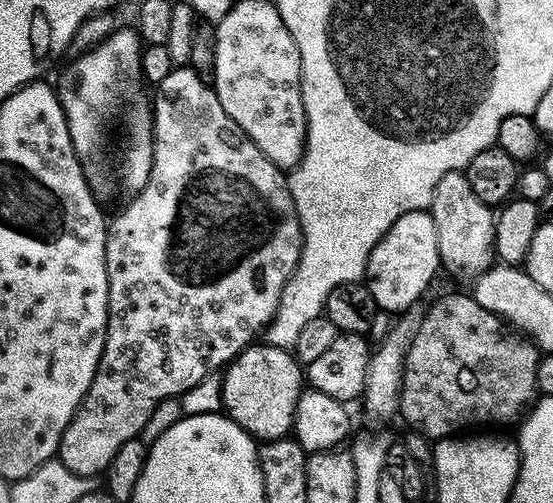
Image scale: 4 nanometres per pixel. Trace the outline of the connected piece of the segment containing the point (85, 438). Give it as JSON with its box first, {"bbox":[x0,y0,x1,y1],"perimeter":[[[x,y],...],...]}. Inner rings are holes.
{"bbox":[59,66,303,478],"perimeter":[[[175,66],[171,70],[171,74],[167,74],[167,78],[163,78],[163,82],[159,82],[155,86],[157,97],[152,97],[151,100],[151,119],[153,122],[153,165],[151,166],[151,174],[149,181],[141,187],[141,191],[132,197],[133,200],[117,217],[112,217],[111,223],[107,228],[107,235],[105,238],[105,261],[107,262],[107,278],[109,279],[109,317],[107,318],[107,330],[105,331],[105,349],[101,355],[101,361],[97,367],[95,378],[91,382],[91,386],[87,390],[85,400],[81,407],[78,408],[77,413],[73,415],[73,420],[69,423],[63,438],[61,439],[61,446],[59,449],[59,458],[65,465],[72,470],[76,476],[83,476],[86,478],[100,477],[108,468],[111,458],[115,458],[115,454],[119,454],[120,448],[123,447],[123,442],[131,442],[140,437],[144,426],[146,426],[151,414],[154,414],[155,408],[159,406],[164,399],[169,397],[181,397],[187,390],[191,390],[199,382],[203,382],[206,376],[210,374],[217,374],[228,365],[229,361],[234,360],[237,355],[244,348],[248,348],[250,344],[254,343],[268,328],[269,323],[275,318],[277,307],[281,301],[283,290],[287,286],[287,282],[293,276],[293,271],[297,268],[297,263],[301,257],[301,247],[303,246],[303,234],[301,233],[301,223],[299,222],[299,214],[295,210],[295,198],[291,198],[291,190],[289,189],[289,181],[286,173],[278,168],[275,162],[271,162],[271,158],[267,158],[267,154],[263,154],[263,150],[259,150],[259,146],[255,146],[255,142],[251,142],[251,138],[247,138],[247,134],[240,126],[237,125],[231,118],[231,114],[227,114],[227,110],[223,110],[223,106],[219,106],[219,98],[217,93],[213,91],[212,87],[206,81],[202,80],[196,70],[188,66]]]}

